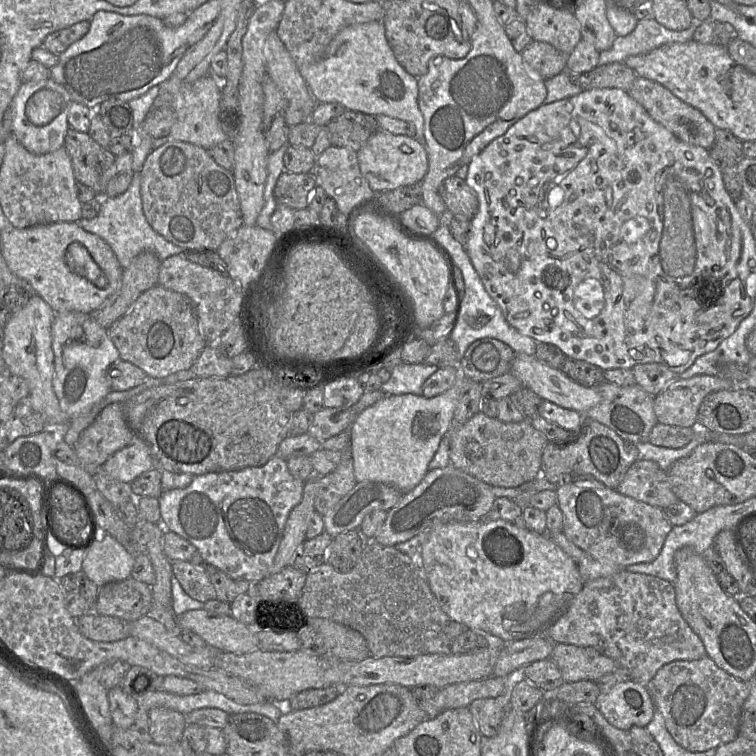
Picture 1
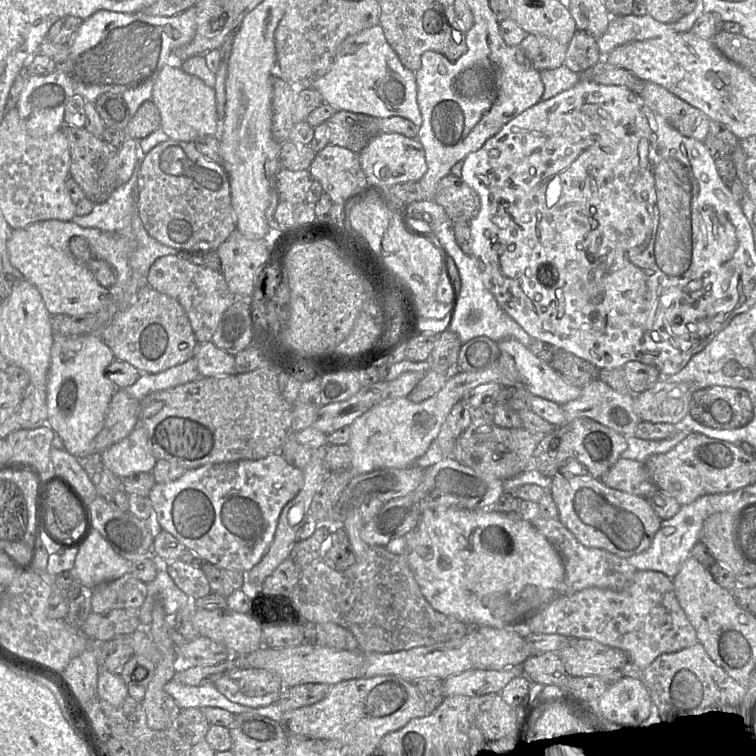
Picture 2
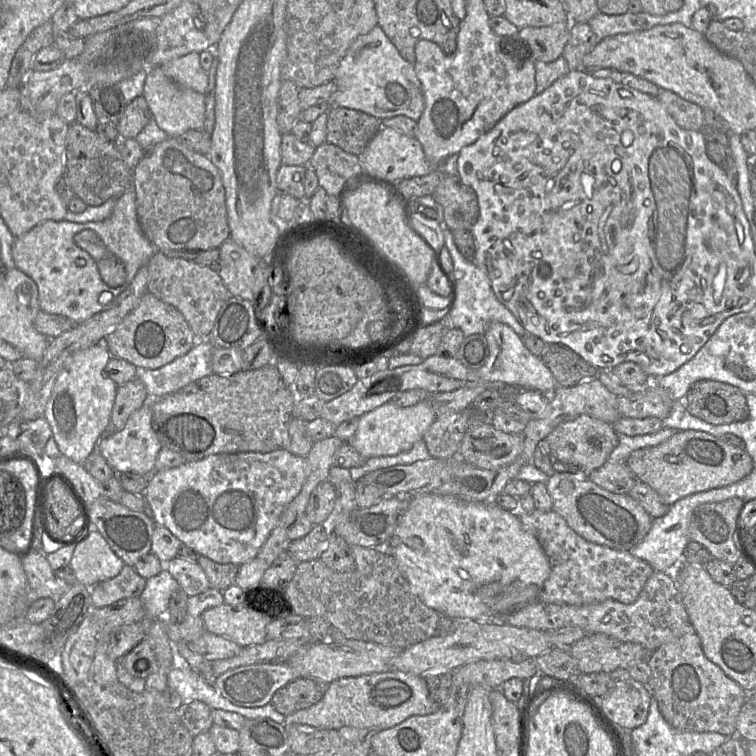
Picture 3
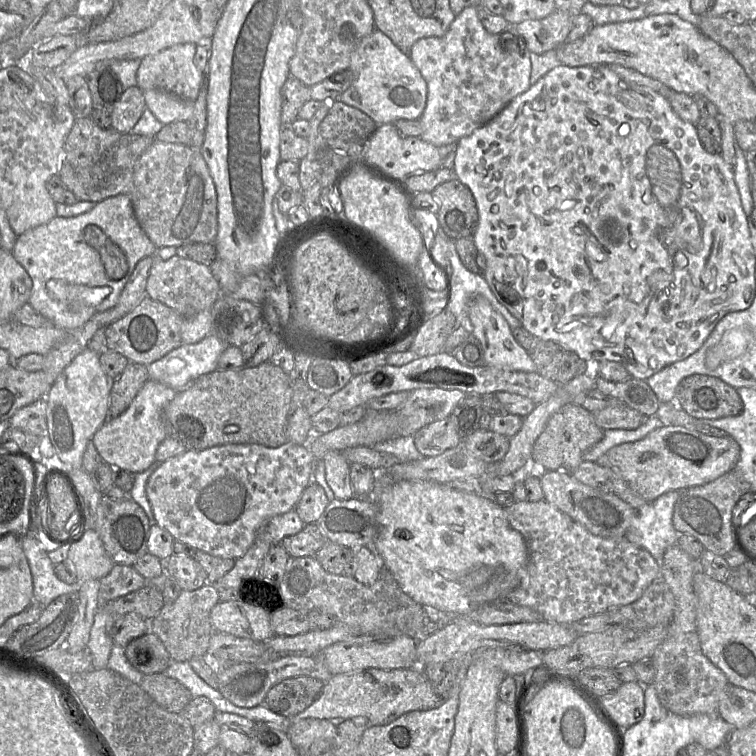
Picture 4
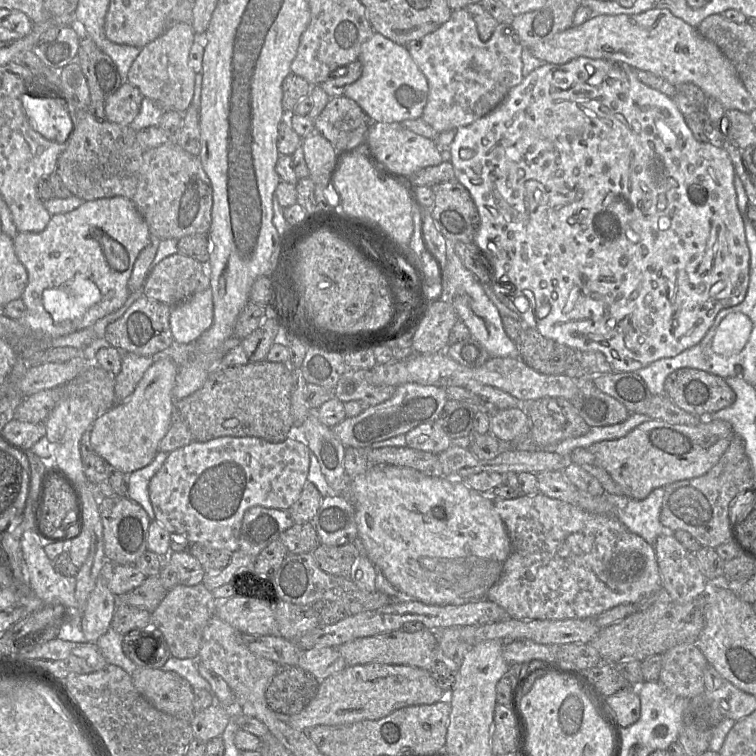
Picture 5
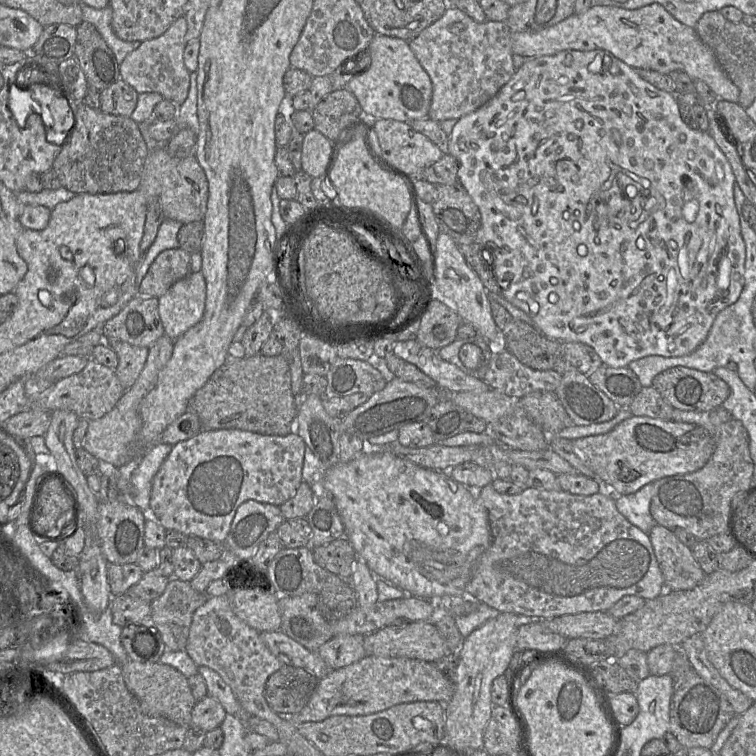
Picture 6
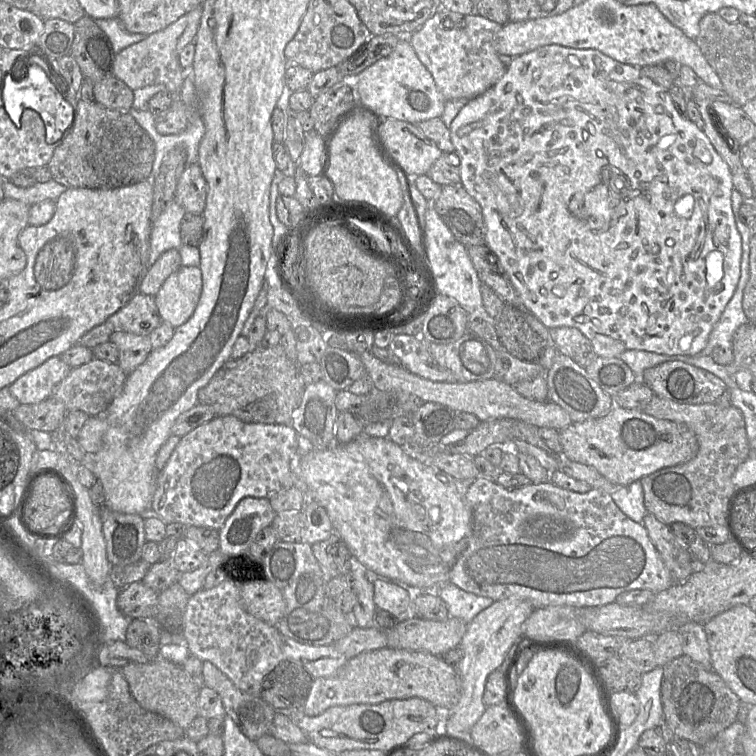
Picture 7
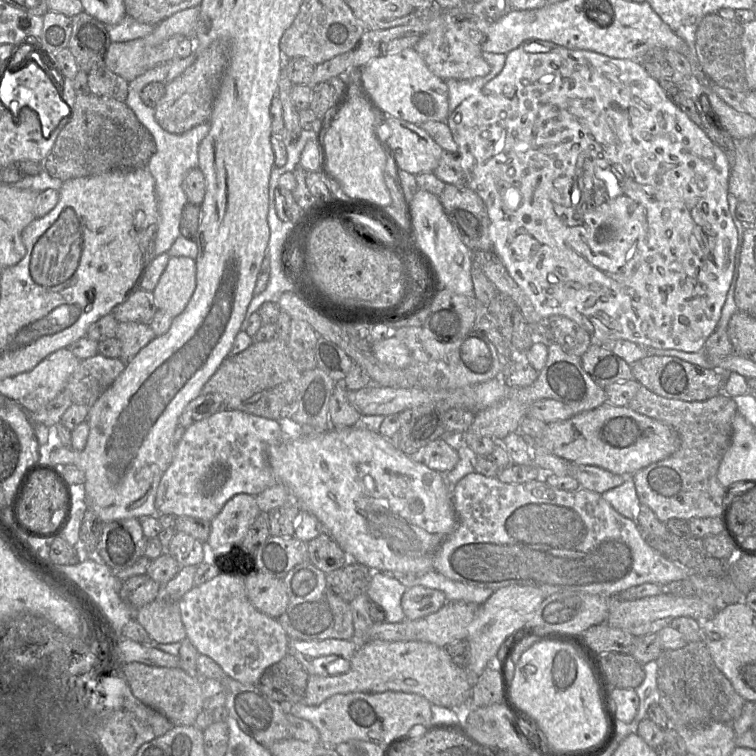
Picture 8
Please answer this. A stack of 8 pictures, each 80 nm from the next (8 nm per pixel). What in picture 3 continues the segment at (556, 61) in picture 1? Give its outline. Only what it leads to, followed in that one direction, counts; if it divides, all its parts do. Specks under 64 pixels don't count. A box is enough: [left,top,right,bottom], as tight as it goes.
[518,23,570,62]

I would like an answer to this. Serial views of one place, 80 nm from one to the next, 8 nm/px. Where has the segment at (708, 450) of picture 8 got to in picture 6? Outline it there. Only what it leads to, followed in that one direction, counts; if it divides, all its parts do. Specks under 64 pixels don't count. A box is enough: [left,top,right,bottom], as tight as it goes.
[650,409,754,541]

